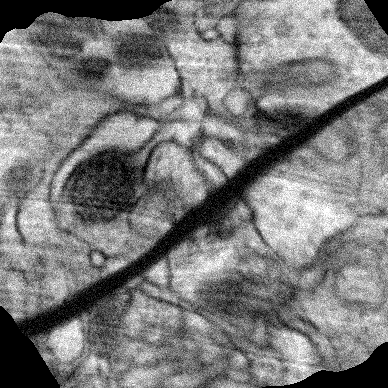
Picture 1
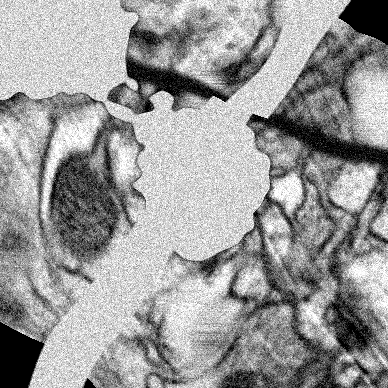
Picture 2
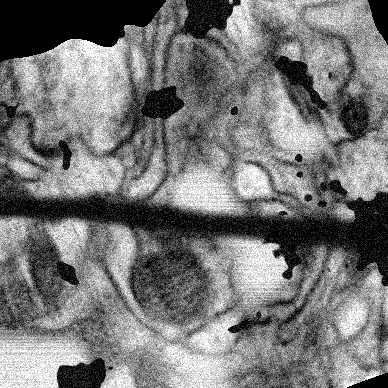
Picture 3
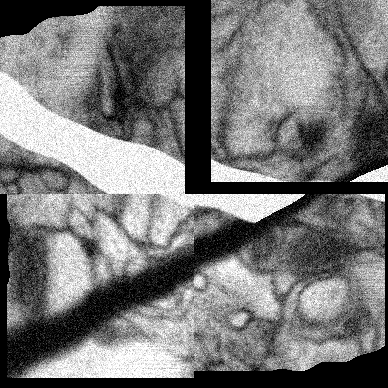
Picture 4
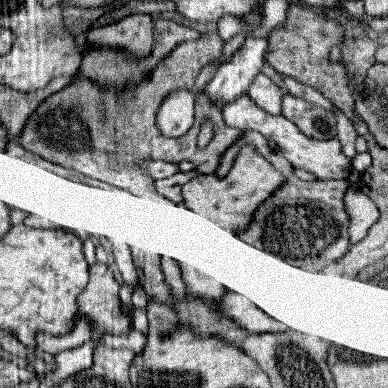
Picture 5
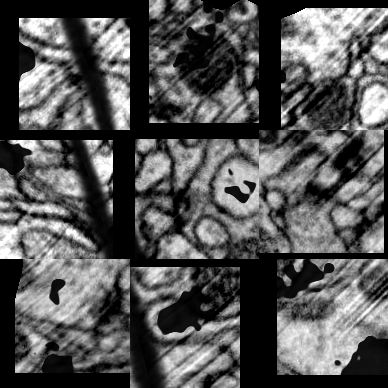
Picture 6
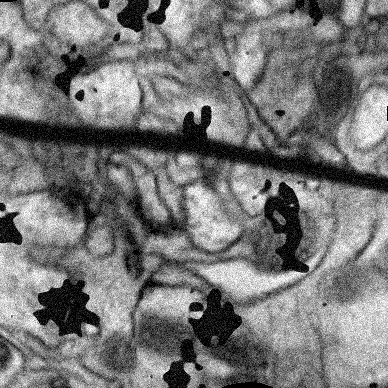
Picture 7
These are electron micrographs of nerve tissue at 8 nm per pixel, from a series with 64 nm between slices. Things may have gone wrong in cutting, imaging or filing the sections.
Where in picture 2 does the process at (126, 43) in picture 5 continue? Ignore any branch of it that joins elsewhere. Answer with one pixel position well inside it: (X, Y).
(353, 182)

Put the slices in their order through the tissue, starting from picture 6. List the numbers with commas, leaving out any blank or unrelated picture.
6, 4, 1, 7, 2, 3, 5

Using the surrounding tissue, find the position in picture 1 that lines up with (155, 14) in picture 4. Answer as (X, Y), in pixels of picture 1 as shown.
(381, 116)

